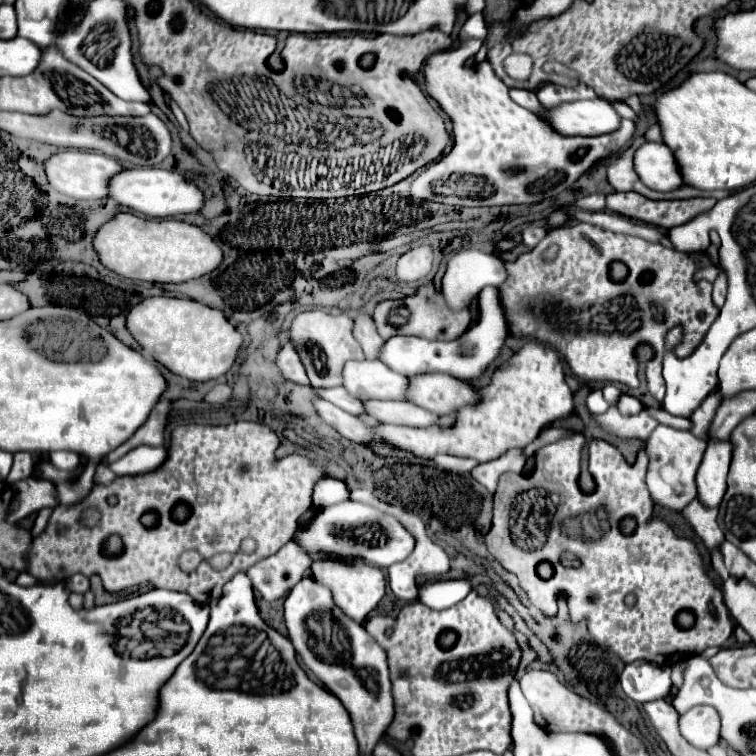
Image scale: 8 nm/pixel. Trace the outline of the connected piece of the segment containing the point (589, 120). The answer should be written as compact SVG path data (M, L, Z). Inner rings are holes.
M511 89L509 91L511 99L517 101L521 107L529 109L531 113L535 113L537 117L541 117L545 123L549 123L559 135L565 137L575 137L575 135L603 135L609 131L615 131L619 127L619 115L615 113L615 109L611 107L611 103L607 99L593 99L593 101L573 101L573 103L561 103L557 107L543 107L535 95L535 91L525 91L525 89Z

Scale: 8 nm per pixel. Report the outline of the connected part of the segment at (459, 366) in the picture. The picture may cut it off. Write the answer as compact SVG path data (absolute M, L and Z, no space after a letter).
M481 291L477 297L477 323L467 329L455 341L427 341L419 337L395 335L387 339L379 351L379 361L383 361L389 369L401 375L419 375L419 373L447 373L459 379L475 379L479 377L499 355L505 339L507 327L501 327L501 319L493 319L493 309L487 305L487 291Z

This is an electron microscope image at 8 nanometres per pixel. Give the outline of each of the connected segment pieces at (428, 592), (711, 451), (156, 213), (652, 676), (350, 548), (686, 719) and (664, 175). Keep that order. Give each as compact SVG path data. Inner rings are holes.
M451 579L451 581L433 581L419 587L419 601L427 607L447 609L461 599L465 599L471 591L469 579Z
M713 441L707 445L705 457L697 471L697 499L713 509L721 503L727 489L727 469L731 463L731 443Z
M131 167L109 179L109 197L125 209L143 213L147 217L173 217L181 213L197 213L203 205L203 193L183 175L167 169Z
M647 661L625 665L621 673L621 687L635 703L649 703L665 699L671 693L671 667L657 667Z
M343 501L319 509L307 523L307 527L297 527L297 531L293 533L293 541L307 555L325 553L337 559L363 559L377 569L387 569L393 563L403 561L415 547L413 537L401 527L401 523L397 523L397 519L381 513L375 507L355 501Z
M709 705L693 707L679 717L679 731L693 747L707 751L719 743L719 715Z
M643 143L635 151L633 167L639 179L655 191L671 191L683 183L675 157L663 143Z

